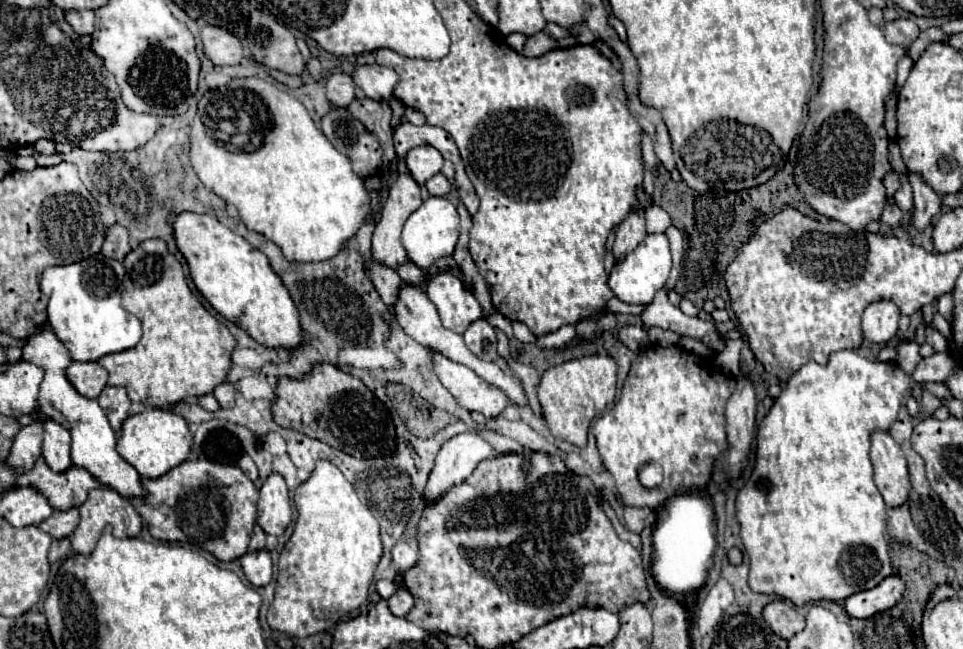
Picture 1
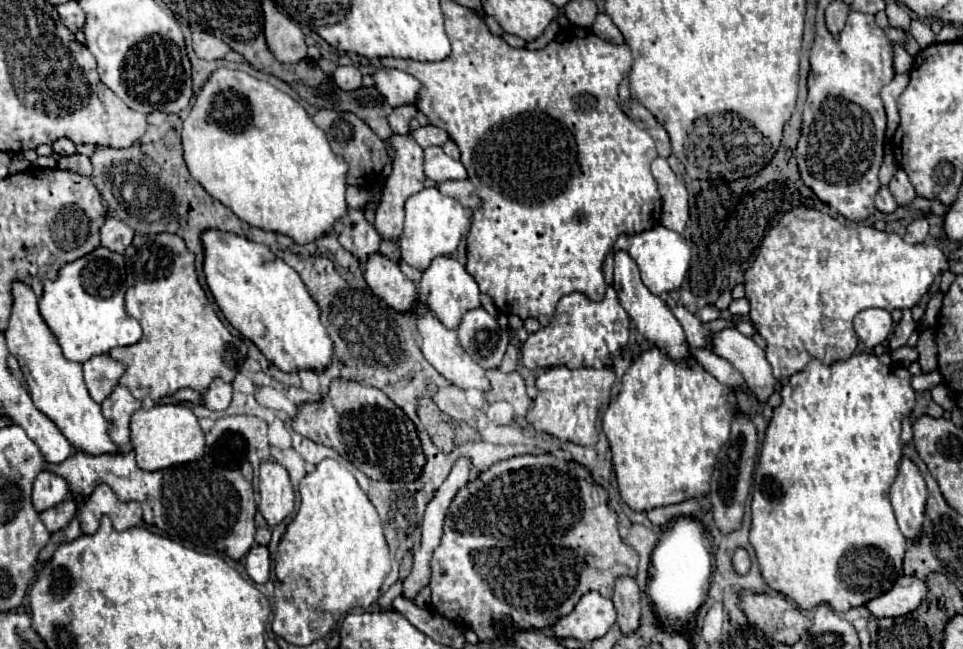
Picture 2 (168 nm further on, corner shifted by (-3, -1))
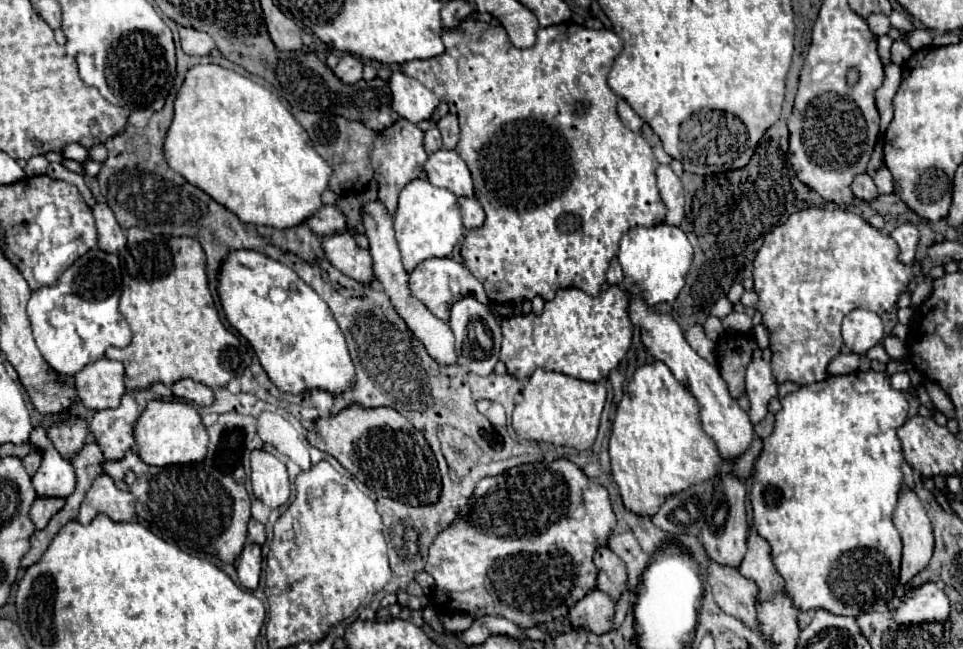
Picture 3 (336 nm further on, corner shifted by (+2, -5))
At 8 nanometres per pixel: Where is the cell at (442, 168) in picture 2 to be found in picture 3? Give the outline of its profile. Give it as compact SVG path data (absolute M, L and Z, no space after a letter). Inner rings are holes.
M437 150L425 162L427 178L433 186L447 188L455 196L473 196L473 180L457 150Z

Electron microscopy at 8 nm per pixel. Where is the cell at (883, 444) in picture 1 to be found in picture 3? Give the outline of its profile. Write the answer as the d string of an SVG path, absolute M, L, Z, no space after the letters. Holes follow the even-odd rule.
M903 488L893 520L903 540L901 584L907 584L915 574L925 570L933 556L933 530L923 502L909 488Z

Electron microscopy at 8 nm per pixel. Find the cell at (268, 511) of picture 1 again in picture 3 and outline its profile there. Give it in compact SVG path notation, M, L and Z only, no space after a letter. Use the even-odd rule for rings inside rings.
M265 450L251 452L251 484L255 496L269 508L285 504L292 494L287 466Z

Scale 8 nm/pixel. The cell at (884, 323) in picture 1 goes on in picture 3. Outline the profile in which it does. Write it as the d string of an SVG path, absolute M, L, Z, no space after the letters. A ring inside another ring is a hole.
M853 310L843 318L841 334L851 352L865 354L883 340L883 322L871 310Z

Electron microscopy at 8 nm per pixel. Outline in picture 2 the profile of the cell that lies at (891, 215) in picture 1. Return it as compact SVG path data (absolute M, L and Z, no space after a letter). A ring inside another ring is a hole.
M884 186L878 190L878 196L876 196L876 208L878 208L882 214L890 214L890 212L894 212L894 210L898 208L898 204L894 202L894 196L892 196L890 190L884 188Z

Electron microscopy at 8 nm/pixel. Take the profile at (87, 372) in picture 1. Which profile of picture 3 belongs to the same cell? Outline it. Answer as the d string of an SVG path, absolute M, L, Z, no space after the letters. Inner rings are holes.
M101 358L75 374L77 396L91 410L117 408L121 396L127 392L123 378L125 368L121 362Z

